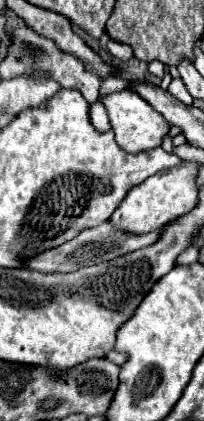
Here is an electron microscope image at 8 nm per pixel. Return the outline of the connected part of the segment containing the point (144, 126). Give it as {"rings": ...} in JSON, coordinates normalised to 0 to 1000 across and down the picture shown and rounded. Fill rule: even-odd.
{"rings":[[[647,216],[549,221],[549,226],[510,230],[500,245],[529,264],[549,311],[569,316],[569,340],[618,363],[696,363],[696,359],[725,359],[745,349],[784,349],[794,330],[824,321],[824,311],[843,302],[833,292],[804,292],[814,283],[794,283],[794,273],[775,264],[755,264],[706,235],[686,235],[686,226],[667,226]]]}

